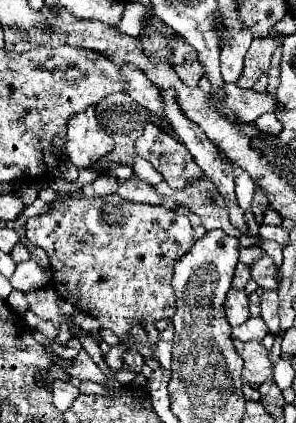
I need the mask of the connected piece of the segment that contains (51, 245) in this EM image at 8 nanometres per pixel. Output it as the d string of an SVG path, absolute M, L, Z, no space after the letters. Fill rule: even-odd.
M113 193L93 199L65 197L63 201L55 201L49 213L31 217L25 229L27 239L45 249L53 273L53 289L61 299L95 317L101 323L101 329L111 329L119 339L131 337L129 329L135 321L145 325L147 335L153 343L159 339L155 321L175 315L175 297L171 289L173 263L183 257L193 243L193 227L189 223L189 217L179 215L177 211L163 209L159 205L129 203Z

